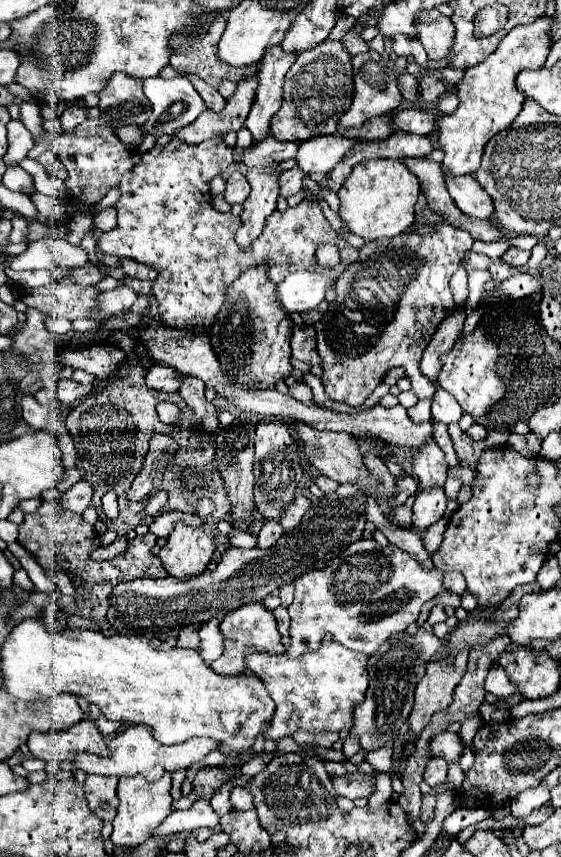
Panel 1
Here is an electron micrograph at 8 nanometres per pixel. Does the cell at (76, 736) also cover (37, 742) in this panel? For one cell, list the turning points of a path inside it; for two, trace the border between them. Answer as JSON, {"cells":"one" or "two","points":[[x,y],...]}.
{"cells":"one","points":[[62,741]]}

